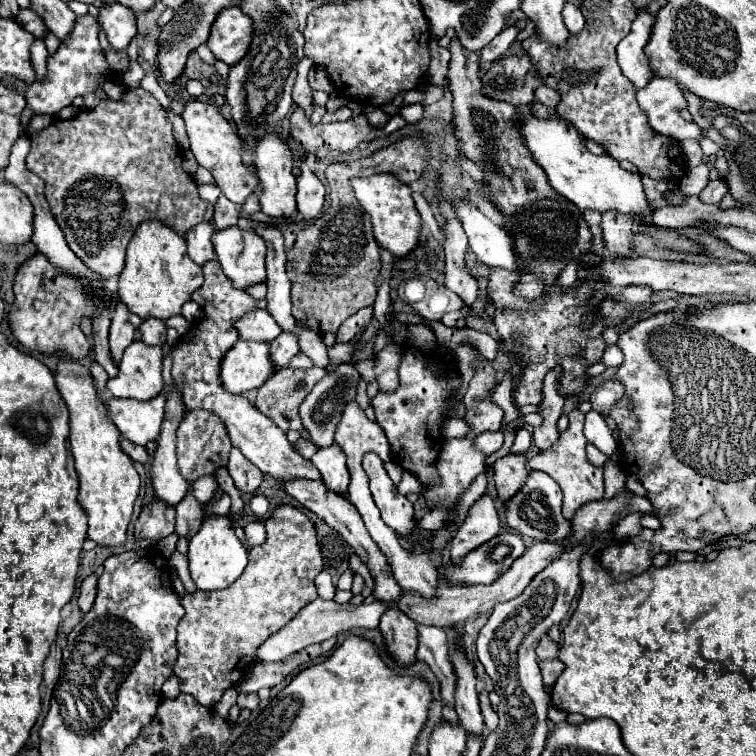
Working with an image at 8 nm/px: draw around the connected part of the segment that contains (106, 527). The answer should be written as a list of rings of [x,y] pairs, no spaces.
[[[59,356],[55,372],[57,388],[67,402],[71,414],[71,452],[75,458],[75,468],[81,480],[79,502],[89,516],[87,536],[101,546],[119,546],[125,542],[127,524],[133,514],[133,504],[139,494],[139,474],[133,468],[133,460],[121,452],[121,432],[109,420],[107,406],[95,390],[95,380],[87,366],[71,360],[69,356]]]

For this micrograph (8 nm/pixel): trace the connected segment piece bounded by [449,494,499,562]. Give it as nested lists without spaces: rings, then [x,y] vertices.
[[[487,494],[487,496],[481,496],[481,500],[477,500],[477,504],[473,504],[473,508],[469,508],[463,524],[455,532],[455,536],[449,544],[451,560],[461,562],[463,560],[461,556],[471,552],[473,548],[485,544],[487,540],[491,540],[497,534],[499,534],[499,514],[495,510],[493,498]]]

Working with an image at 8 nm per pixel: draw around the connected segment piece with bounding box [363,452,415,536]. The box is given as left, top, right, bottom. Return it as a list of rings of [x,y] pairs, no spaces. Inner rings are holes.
[[[369,452],[363,456],[363,468],[369,476],[369,486],[375,498],[375,504],[381,512],[381,518],[385,520],[387,526],[391,526],[395,532],[409,536],[409,532],[413,530],[413,504],[397,494],[397,488],[393,484],[393,480],[389,478],[389,474],[383,468],[383,462],[377,454]]]

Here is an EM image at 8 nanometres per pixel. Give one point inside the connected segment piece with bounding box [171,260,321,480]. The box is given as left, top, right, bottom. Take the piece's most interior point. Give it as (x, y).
(196, 357)

